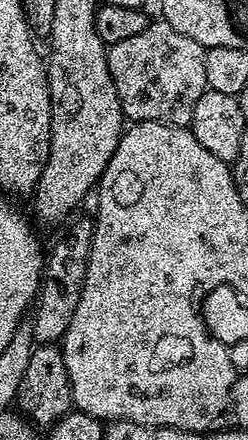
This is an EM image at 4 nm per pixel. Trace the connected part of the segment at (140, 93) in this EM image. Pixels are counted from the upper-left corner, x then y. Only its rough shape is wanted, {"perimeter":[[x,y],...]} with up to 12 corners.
{"perimeter":[[163,19],[107,46],[129,122],[188,127],[205,46]]}

